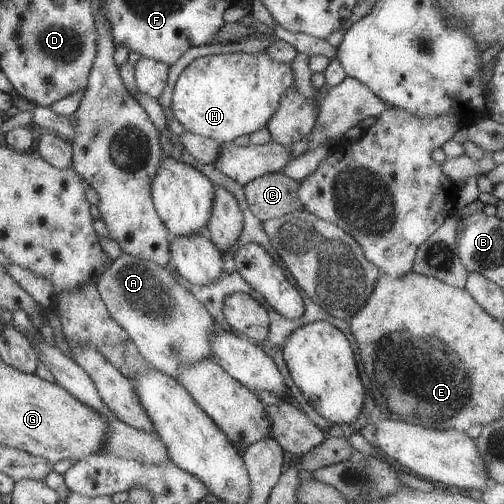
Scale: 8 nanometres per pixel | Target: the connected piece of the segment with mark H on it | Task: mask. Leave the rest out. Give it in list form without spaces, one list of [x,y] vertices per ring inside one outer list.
[[[226,53],[195,58],[178,75],[170,109],[186,131],[215,140],[219,145],[265,127],[279,98],[294,86],[288,64],[277,64],[267,54]]]

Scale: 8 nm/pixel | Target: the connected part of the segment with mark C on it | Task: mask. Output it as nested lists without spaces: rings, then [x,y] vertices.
[[[267,173],[243,185],[243,192],[251,214],[259,222],[279,218],[303,206],[297,200],[299,181],[282,173]]]

